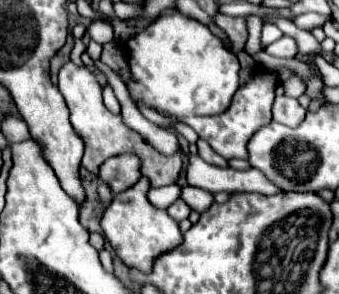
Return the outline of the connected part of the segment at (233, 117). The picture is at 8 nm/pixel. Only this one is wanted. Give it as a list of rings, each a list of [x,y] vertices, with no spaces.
[[[256,70],[250,74],[250,78],[244,82],[244,86],[238,88],[234,94],[234,100],[230,108],[224,114],[218,116],[186,116],[178,118],[180,122],[188,124],[202,140],[206,140],[222,158],[248,158],[246,144],[252,138],[256,130],[266,126],[272,120],[272,104],[274,104],[274,90],[278,86],[278,76],[274,72]]]

